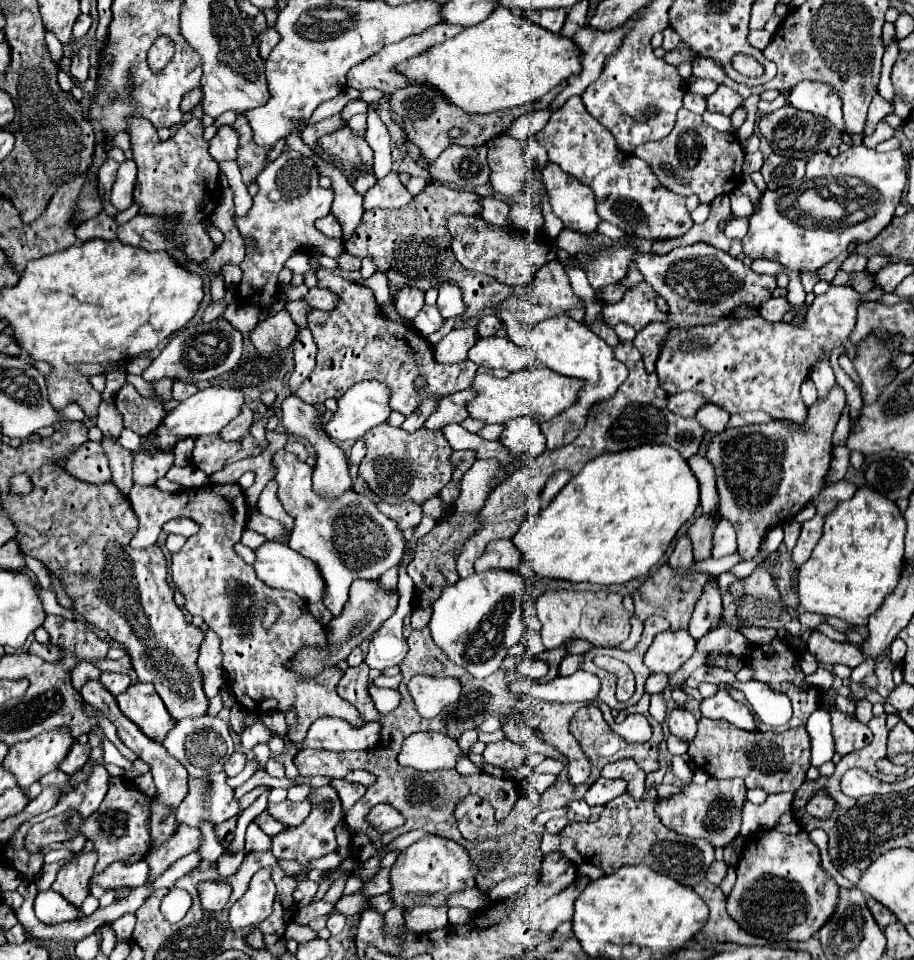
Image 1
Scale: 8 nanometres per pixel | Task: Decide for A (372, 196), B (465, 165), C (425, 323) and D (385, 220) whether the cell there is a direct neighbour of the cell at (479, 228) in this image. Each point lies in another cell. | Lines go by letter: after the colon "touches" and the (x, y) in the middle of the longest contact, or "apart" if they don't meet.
A: apart
B: apart
C: apart
D: touches (450, 238)

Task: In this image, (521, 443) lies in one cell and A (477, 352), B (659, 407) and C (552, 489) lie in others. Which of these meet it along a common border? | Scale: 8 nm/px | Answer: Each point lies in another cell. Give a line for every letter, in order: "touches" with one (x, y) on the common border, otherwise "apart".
A: apart
B: touches (539, 456)
C: apart

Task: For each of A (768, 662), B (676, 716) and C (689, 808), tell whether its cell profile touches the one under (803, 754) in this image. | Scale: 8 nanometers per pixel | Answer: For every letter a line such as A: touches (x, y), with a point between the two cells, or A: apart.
A: touches (794, 727)
B: touches (695, 732)
C: touches (731, 778)

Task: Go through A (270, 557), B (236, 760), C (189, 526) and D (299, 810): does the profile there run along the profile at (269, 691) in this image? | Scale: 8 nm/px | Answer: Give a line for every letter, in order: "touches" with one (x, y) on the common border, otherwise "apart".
A: touches (277, 588)
B: apart
C: touches (189, 519)
D: apart

